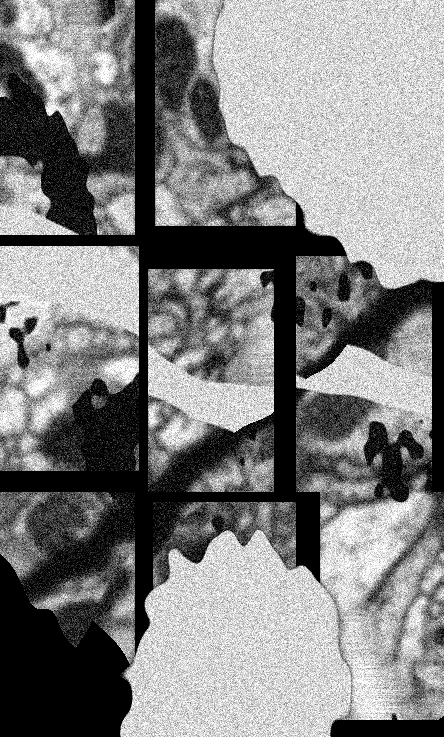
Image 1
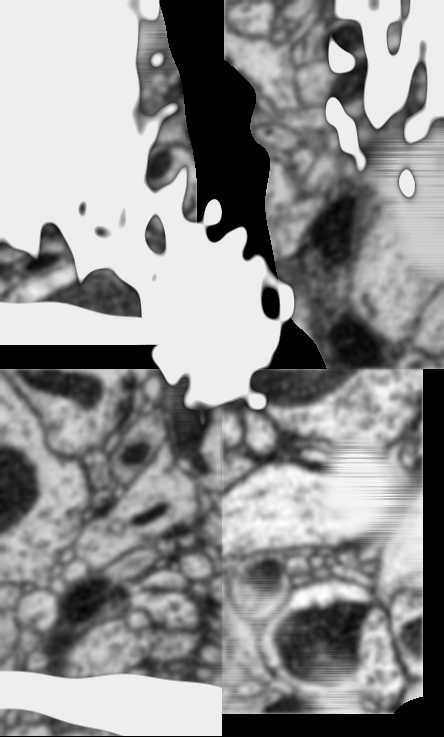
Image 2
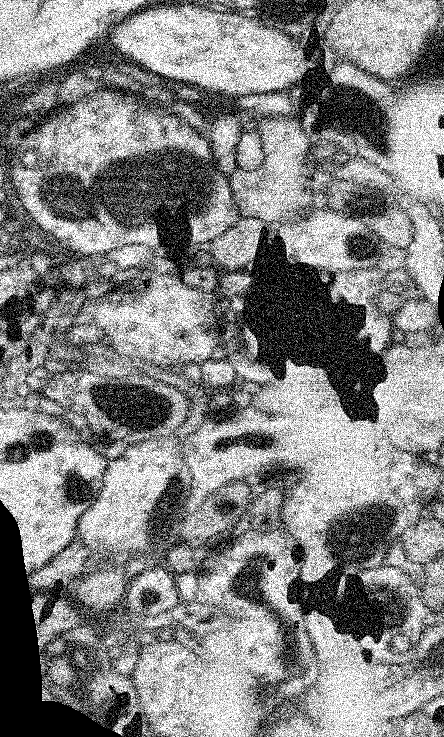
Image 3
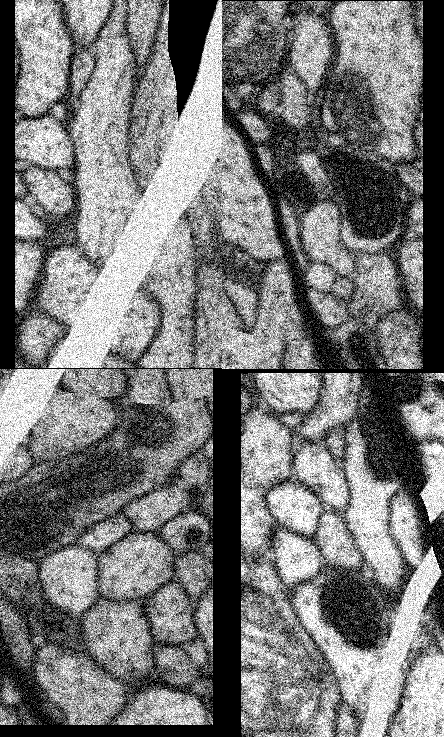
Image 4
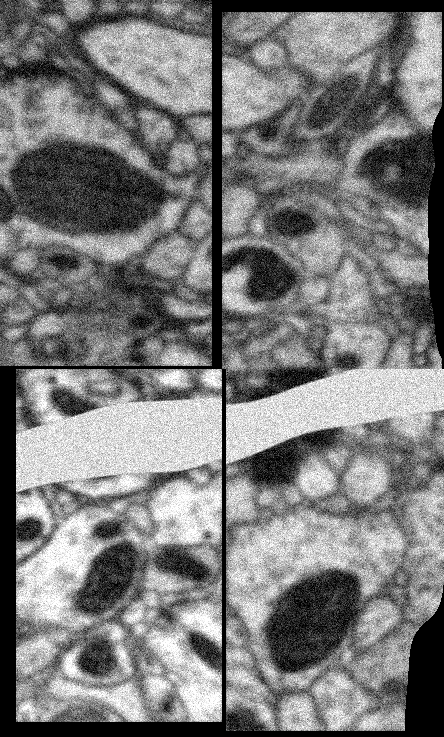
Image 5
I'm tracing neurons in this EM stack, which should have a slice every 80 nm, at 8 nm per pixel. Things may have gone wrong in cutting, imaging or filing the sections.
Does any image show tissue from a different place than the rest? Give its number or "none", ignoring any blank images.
4

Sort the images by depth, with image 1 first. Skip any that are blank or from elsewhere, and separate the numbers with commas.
1, 5, 2, 3

